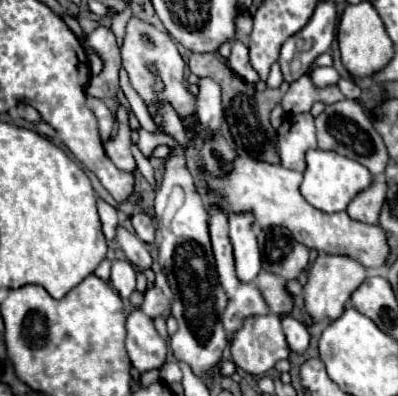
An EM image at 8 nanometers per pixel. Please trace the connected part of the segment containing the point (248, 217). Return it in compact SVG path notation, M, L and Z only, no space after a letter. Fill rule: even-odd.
M233 213L233 217L229 217L229 237L235 251L237 277L245 283L255 281L261 271L255 229L253 213Z

